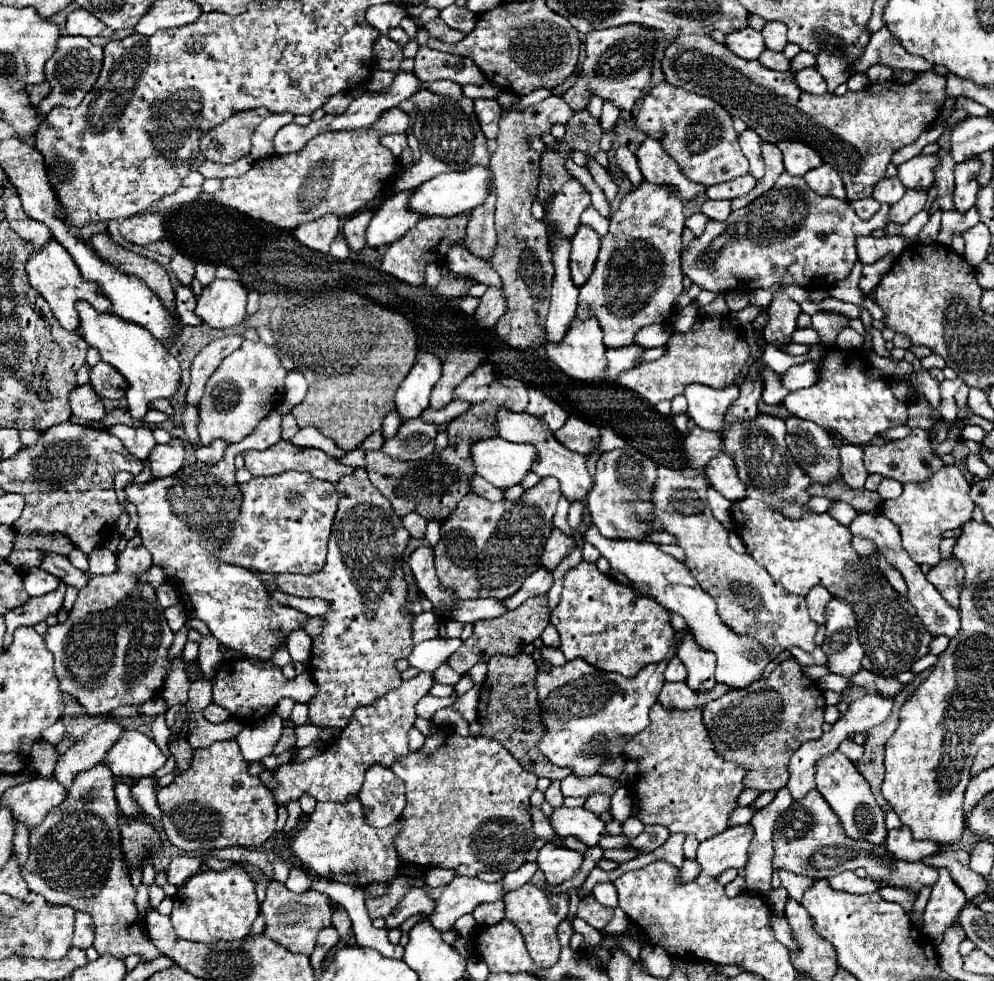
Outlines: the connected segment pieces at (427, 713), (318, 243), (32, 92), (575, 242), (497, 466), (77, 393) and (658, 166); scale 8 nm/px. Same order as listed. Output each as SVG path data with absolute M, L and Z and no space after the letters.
M428 693L417 703L415 707L416 714L426 720L431 720L438 710L452 706L457 698L457 696L453 695L449 697L438 698Z
M323 216L319 220L311 220L295 228L295 238L317 252L327 252L331 240L339 234L341 218L339 216Z
M45 82L45 84L37 84L37 86L27 86L29 102L31 102L33 106L39 106L39 102L41 102L49 92L51 92L51 88L49 88L47 82Z
M579 224L571 238L571 278L577 286L585 284L599 252L599 234L585 224Z
M503 438L475 440L471 444L471 460L475 472L497 488L509 488L523 480L537 452L527 444L513 444Z
M89 384L75 386L75 388L71 390L69 406L71 406L73 416L77 416L77 418L81 418L81 420L87 420L87 422L101 420L101 418L105 416L103 402L101 402L101 398L95 394L95 390L93 390Z
M645 138L645 142L639 144L635 156L647 182L669 184L679 192L683 200L691 200L705 192L701 184L695 184L683 176L675 160L663 150L663 146L659 146L655 138Z

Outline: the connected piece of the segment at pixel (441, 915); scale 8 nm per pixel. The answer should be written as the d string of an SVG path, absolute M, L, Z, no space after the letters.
M457 876L453 878L441 898L437 898L437 908L427 920L441 932L453 928L453 922L463 916L471 914L479 904L495 902L503 898L503 880L487 884L481 882L479 878L469 878L469 876Z

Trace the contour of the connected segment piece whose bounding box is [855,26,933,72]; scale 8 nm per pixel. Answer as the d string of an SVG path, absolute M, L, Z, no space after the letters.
M887 26L871 36L865 54L855 64L855 72L867 72L867 68L871 68L873 64L883 64L893 70L913 70L913 72L927 72L933 68L933 64L929 64L927 60L909 54L891 36L891 30L887 30Z

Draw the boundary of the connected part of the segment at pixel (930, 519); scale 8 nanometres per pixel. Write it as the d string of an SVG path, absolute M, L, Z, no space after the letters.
M943 466L939 472L935 472L933 478L923 484L903 484L903 494L895 500L885 500L881 512L899 526L907 554L917 564L935 566L941 558L939 544L943 532L961 528L967 520L971 520L973 508L975 504L969 498L969 482L963 478L961 470L957 466Z

